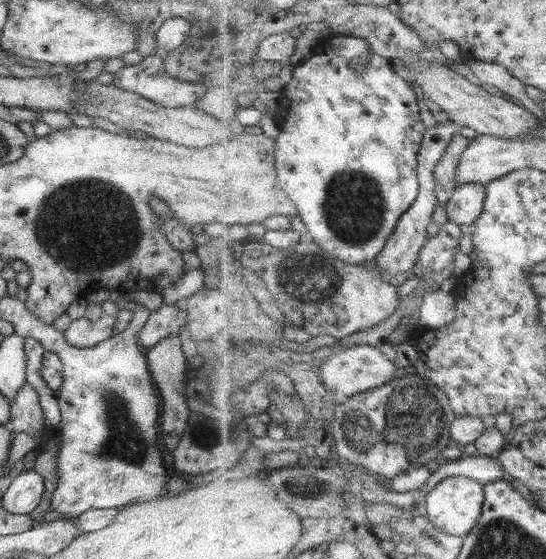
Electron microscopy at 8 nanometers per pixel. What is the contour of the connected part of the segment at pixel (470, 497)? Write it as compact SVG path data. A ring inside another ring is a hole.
M448 476L431 490L426 499L424 507L430 522L448 534L464 537L481 519L483 504L486 502L485 485L467 476Z

